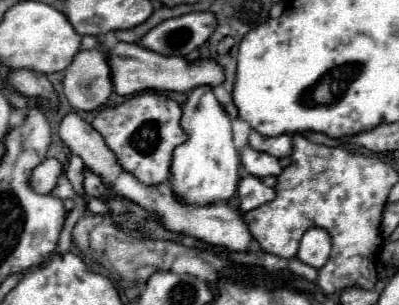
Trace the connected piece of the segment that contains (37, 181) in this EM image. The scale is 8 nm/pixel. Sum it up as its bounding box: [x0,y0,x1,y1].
[31,158,63,194]

